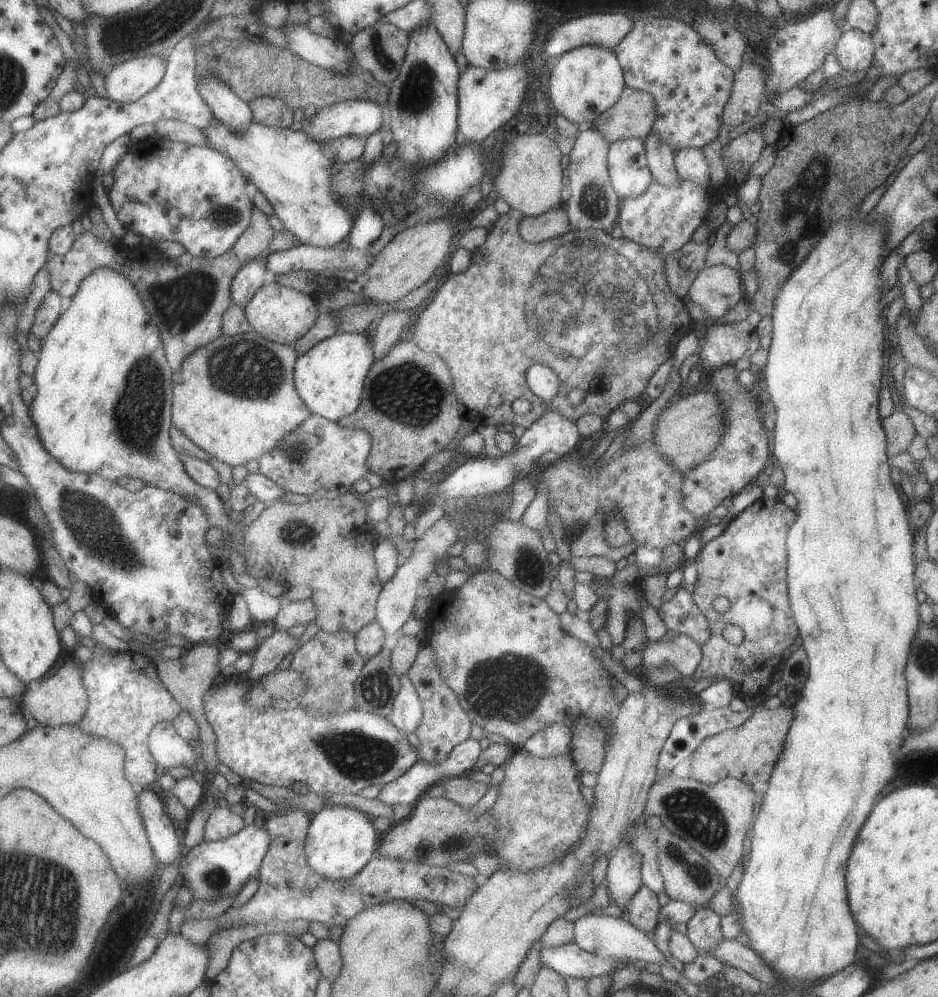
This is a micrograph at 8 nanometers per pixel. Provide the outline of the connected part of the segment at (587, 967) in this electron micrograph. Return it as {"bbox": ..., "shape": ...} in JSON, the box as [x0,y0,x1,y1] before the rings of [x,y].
{"bbox":[539,942,617,980],"shape":[[[576,942],[557,948],[542,947],[539,957],[542,966],[554,968],[566,977],[572,976],[585,980],[597,975],[610,977],[617,962],[614,959],[602,959],[588,953],[579,948]]]}

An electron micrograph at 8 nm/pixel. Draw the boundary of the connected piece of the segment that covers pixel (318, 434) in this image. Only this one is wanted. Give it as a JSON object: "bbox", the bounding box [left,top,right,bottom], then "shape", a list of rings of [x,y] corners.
{"bbox":[257,413,386,501],"shape":[[[313,413],[295,432],[289,433],[279,447],[257,460],[260,466],[258,472],[274,480],[286,492],[303,494],[311,501],[331,500],[353,490],[354,484],[361,479],[369,479],[374,488],[381,488],[386,484],[382,476],[373,473],[368,467],[371,451],[372,436],[366,430],[350,429],[340,425],[338,421]]]}

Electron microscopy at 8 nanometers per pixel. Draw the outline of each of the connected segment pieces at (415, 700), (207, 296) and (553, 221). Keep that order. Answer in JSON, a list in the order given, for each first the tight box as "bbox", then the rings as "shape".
[{"bbox":[390,673,424,734],"shape":[[[410,673],[401,676],[401,682],[402,687],[397,695],[390,719],[404,733],[415,734],[424,719],[424,706]]]},{"bbox":[47,208,276,372],"shape":[[[259,208],[253,211],[251,226],[244,232],[244,235],[237,241],[231,251],[223,256],[207,258],[195,256],[187,251],[183,256],[171,258],[167,254],[157,250],[155,246],[136,246],[129,248],[122,243],[109,243],[91,231],[79,234],[76,244],[64,255],[52,255],[47,264],[51,278],[51,288],[60,292],[69,302],[80,290],[80,284],[85,278],[103,267],[118,270],[127,275],[132,283],[135,283],[142,294],[145,306],[149,309],[149,314],[153,317],[153,322],[160,328],[169,362],[173,364],[173,370],[179,372],[183,368],[183,362],[187,356],[191,356],[195,350],[207,346],[224,334],[224,314],[232,306],[232,282],[236,274],[251,260],[257,260],[268,256],[272,252],[272,242],[276,231],[269,224],[269,217],[265,216]]]},{"bbox":[520,206,572,243],"shape":[[[565,206],[550,210],[538,217],[525,215],[520,222],[520,233],[530,243],[542,243],[566,235],[572,230]]]}]

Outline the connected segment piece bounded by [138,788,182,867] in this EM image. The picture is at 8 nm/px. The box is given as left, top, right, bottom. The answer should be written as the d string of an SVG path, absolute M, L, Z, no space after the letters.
M142 788L139 793L140 811L153 845L155 856L161 867L169 866L181 858L181 842L166 809L166 795L155 792L155 788Z

